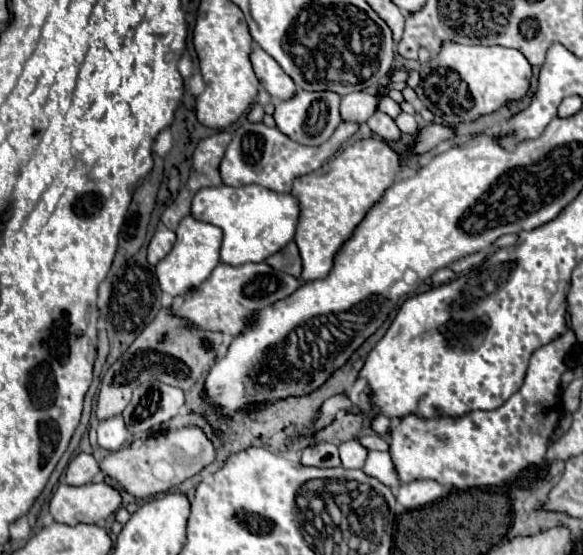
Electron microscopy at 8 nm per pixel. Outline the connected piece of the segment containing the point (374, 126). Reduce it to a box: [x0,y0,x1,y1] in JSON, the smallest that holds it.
[368,110,400,140]

